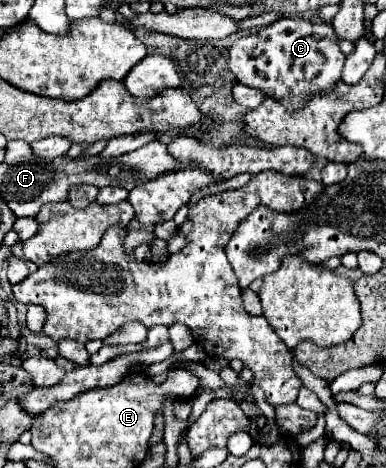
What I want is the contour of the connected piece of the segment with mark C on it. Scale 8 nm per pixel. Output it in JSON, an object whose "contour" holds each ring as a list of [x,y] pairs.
{"contour":[[[279,17],[257,33],[233,41],[229,49],[229,71],[239,83],[263,91],[267,97],[281,101],[289,113],[295,113],[307,105],[309,97],[333,91],[337,83],[341,83],[345,59],[331,23]]]}

